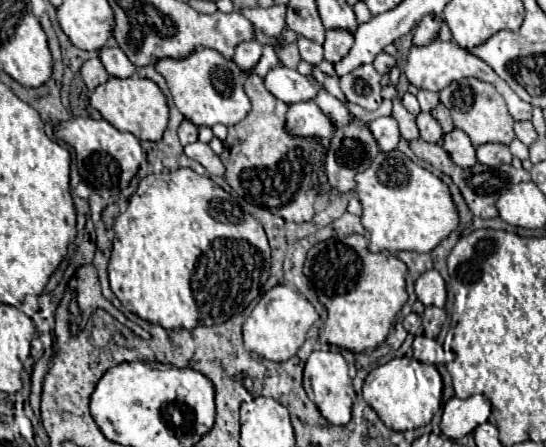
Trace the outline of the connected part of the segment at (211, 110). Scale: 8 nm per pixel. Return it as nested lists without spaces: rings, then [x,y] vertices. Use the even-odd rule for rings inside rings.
[[[198,49],[186,59],[160,59],[156,71],[166,79],[178,111],[196,127],[236,125],[250,111],[250,99],[242,89],[242,71],[234,61],[222,59],[214,49]]]

